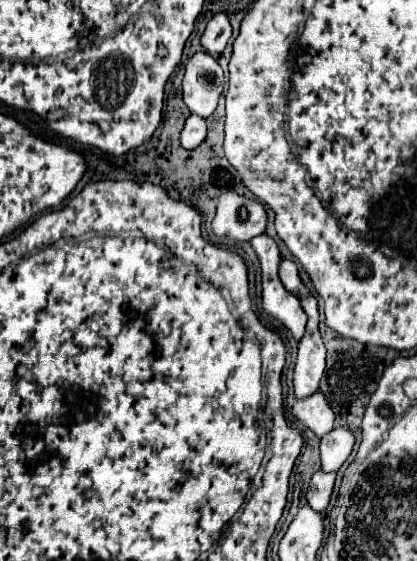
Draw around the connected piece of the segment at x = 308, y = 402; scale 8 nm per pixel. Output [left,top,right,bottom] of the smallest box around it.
[293,391,335,437]

